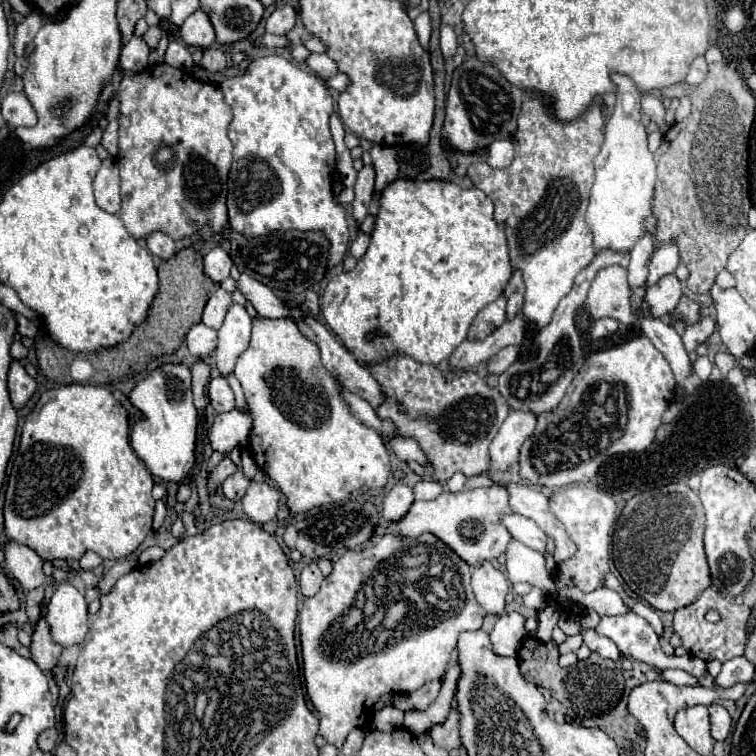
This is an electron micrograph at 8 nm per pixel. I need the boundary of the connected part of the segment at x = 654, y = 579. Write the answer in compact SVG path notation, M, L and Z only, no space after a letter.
M685 484L635 494L623 508L613 534L613 560L625 584L653 608L673 612L693 604L711 586L711 574L703 550L705 514L699 496Z

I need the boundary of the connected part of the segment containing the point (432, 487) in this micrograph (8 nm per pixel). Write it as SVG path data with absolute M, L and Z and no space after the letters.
M419 480L413 486L413 492L415 492L417 500L433 500L443 492L443 484L433 482L433 480Z

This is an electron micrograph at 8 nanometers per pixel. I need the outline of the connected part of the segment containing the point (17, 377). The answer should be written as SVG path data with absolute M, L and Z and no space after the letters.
M13 360L9 368L9 396L13 406L21 410L35 394L35 390L37 390L37 382L25 372L25 368L17 360Z

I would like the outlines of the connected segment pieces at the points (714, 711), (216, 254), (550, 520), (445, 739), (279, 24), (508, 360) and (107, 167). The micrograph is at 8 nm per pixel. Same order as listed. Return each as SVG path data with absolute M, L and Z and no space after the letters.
M711 704L709 712L711 712L711 734L713 734L713 738L725 740L729 734L729 728L731 728L729 712L717 704Z
M217 246L203 258L203 266L205 266L205 276L211 278L213 282L221 284L225 278L229 278L229 270L231 270L233 262L231 262L229 254L221 246Z
M507 482L505 488L509 492L509 506L511 506L511 510L517 512L517 514L527 516L531 520L535 520L537 526L545 534L555 538L555 542L557 542L555 562L563 562L565 558L569 558L575 552L575 544L565 534L563 524L549 510L547 496L543 492L531 488L531 486L527 486L527 484L517 484L517 482Z
M453 698L451 702L451 712L445 718L445 722L441 724L433 724L429 730L429 736L433 738L433 742L445 750L453 750L453 748L461 748L461 738L459 738L459 718L461 714L457 712L457 700Z
M291 4L275 8L275 12L267 20L267 32L269 34L287 34L297 20L297 10Z
M507 346L501 352L497 352L495 356L489 358L487 362L487 372L489 374L501 374L505 372L513 362L517 360L517 348L515 346Z
M113 158L103 160L95 182L93 182L93 190L95 190L95 200L97 204L111 214L117 214L121 208L121 198L119 198L119 166Z

